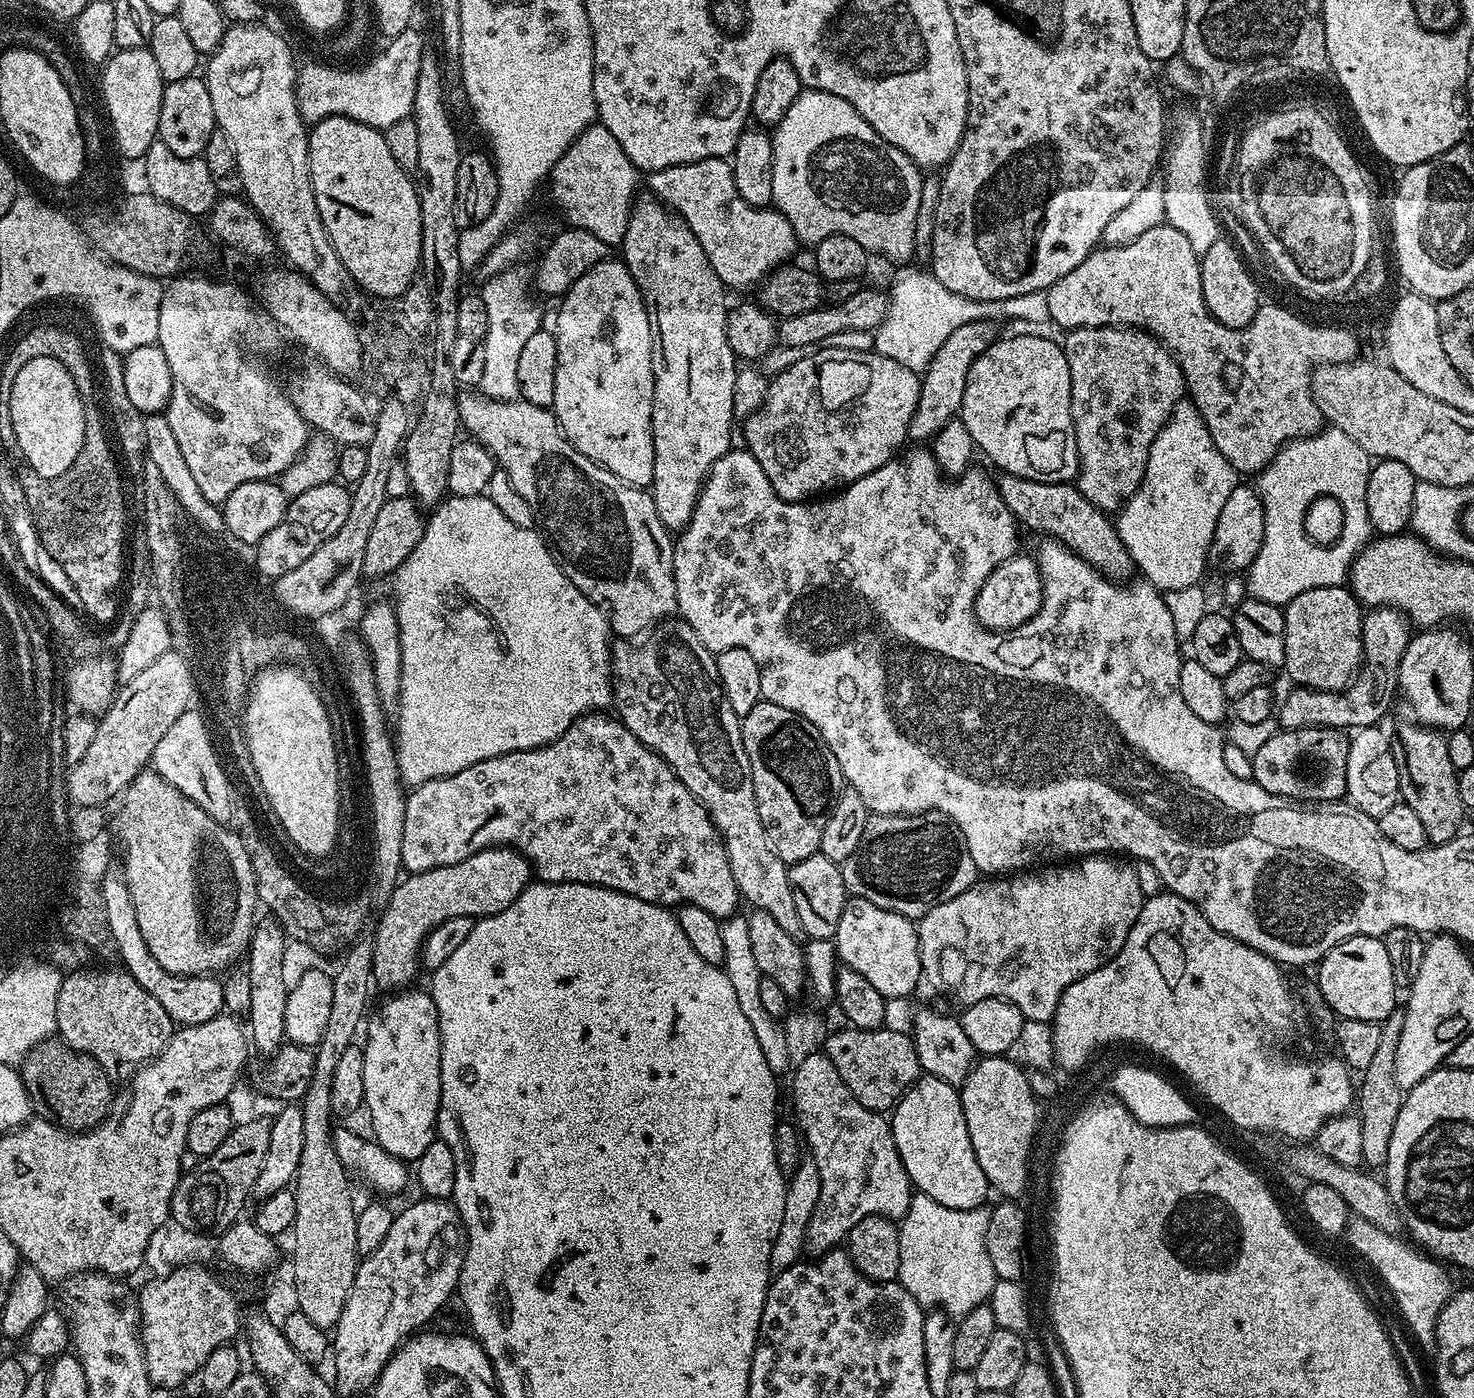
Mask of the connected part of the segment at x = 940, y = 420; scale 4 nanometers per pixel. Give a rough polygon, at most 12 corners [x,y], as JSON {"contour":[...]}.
{"contour":[[990,320],[954,330],[922,373],[909,441],[957,419],[972,363],[997,340]]}

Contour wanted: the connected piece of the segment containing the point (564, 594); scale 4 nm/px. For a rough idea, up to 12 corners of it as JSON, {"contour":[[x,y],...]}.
{"contour":[[445,498],[390,580],[408,786],[612,704],[535,527]]}

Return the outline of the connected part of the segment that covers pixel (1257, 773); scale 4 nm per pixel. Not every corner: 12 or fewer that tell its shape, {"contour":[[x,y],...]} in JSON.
{"contour":[[1278,730],[1252,779],[1289,802],[1345,799],[1349,737]]}

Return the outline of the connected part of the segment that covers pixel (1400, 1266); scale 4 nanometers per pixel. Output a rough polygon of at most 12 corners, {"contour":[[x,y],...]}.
{"contour":[[1349,1219],[1349,1246],[1431,1345],[1454,1291],[1449,1269],[1407,1239]]}

